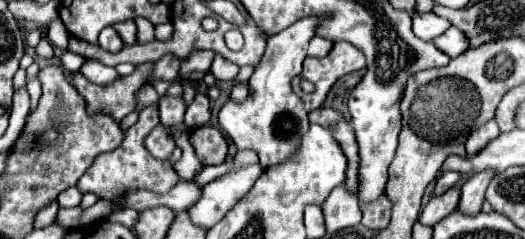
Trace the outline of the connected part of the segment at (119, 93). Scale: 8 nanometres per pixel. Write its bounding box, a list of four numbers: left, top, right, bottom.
[72,63,152,121]

